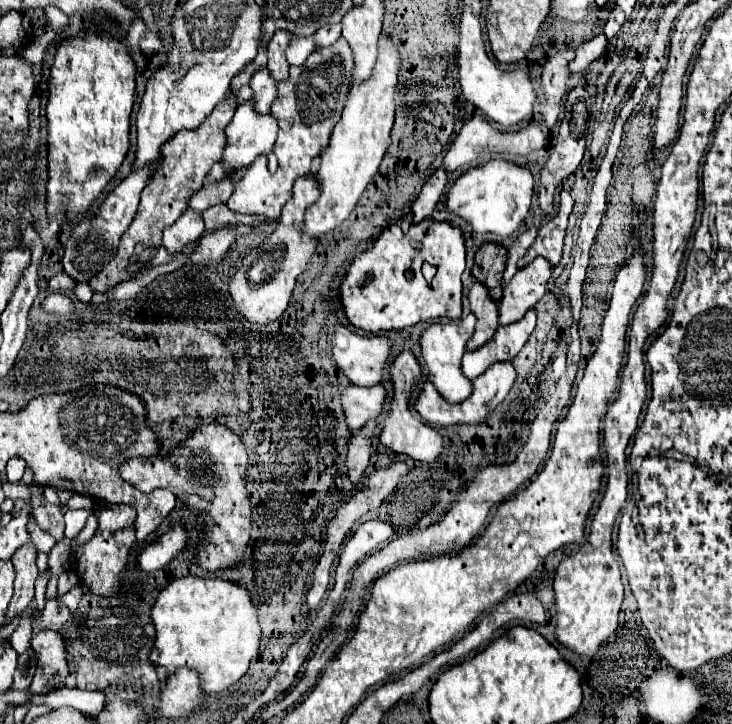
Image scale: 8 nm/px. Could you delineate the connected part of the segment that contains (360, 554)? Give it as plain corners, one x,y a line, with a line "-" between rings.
366,521
358,527
358,531
354,533
354,537
346,543
346,547
340,553
338,559
338,567
336,567
336,579
342,577
338,573
348,571
360,563
366,555
378,551
386,541
390,541
394,537
394,527
384,523
384,521

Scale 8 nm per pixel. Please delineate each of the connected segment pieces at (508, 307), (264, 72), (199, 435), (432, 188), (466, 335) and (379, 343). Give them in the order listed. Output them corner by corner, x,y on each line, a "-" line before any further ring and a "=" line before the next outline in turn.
534,259
530,265
518,269
498,303
500,325
518,321
528,309
532,309
544,295
546,283
552,275
552,265
546,259
=
266,65
252,75
250,85
254,89
254,101
256,101
254,107
256,107
256,111
270,113
270,107
276,99
276,79
272,79
=
202,425
172,455
134,457
122,465
122,477
140,491
166,487
182,501
188,501
200,513
200,523
208,523
208,535
200,543
198,565
206,571
234,567
242,561
244,547
250,539
250,503
246,495
246,463
244,443
224,425
=
438,167
436,173
424,183
422,193
418,195
418,199
412,205
414,223
420,223
422,219
432,215
432,211
434,211
434,207
436,207
436,203
438,203
438,199
440,199
440,195
442,195
442,191
444,191
448,181
450,181
450,177
444,171
444,167
=
470,313
458,321
434,323
420,337
422,357
426,359
426,365
430,371
428,379
436,385
440,395
450,403
460,403
460,401
468,399
468,395
472,393
472,381
468,381
468,377
462,373
460,363
462,363
462,355
466,353
466,343
474,333
474,323
476,323
476,317
=
336,325
332,355
352,385
372,387
382,381
384,365
390,357
392,341
386,335
358,335
344,325

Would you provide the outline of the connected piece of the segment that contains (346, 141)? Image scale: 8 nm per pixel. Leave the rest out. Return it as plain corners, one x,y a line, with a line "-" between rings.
380,35
380,51
372,75
364,83
350,87
348,101
344,105
342,117
336,123
330,143
320,155
320,169
316,179
322,183
320,199
308,207
304,217
304,231
310,237
324,237
328,231
338,227
356,207
362,191
378,173
380,161
390,147
390,131
394,123
394,95
400,73
400,45
396,35

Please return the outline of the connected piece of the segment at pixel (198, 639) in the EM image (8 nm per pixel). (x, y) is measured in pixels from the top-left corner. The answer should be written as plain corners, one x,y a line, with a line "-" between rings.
186,575
174,579
160,591
152,607
152,621
156,627
156,643
150,653
152,663
164,665
168,673
180,665
196,669
202,675
202,687
206,693
222,693
234,685
248,671
248,653
258,653
260,647
262,631
258,623
258,605
252,601
252,593
244,585
220,577

